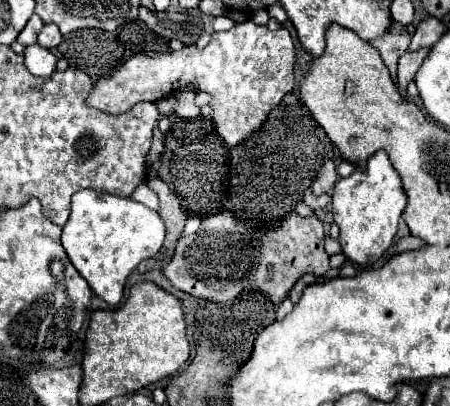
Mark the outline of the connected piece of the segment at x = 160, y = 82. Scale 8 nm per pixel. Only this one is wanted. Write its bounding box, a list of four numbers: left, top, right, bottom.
[88,20,294,146]

